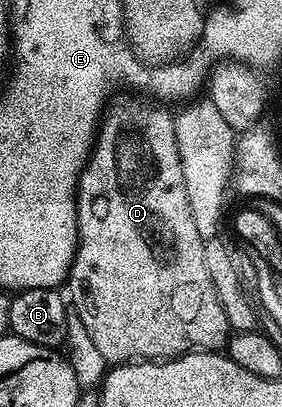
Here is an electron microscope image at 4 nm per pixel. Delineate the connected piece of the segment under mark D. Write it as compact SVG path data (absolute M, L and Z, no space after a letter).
M143 96L135 97L139 98L119 98L115 103L112 101L106 107L91 156L79 176L75 196L79 245L75 248L75 259L65 283L70 305L77 316L81 318L82 324L85 324L85 329L89 332L89 337L93 340L95 347L109 364L175 358L179 354L189 354L193 350L222 351L226 347L229 337L227 317L225 308L221 308L221 300L217 300L217 292L209 280L209 272L205 272L205 256L203 255L205 240L193 225L193 212L189 212L189 196L185 196L185 176L181 176L181 156L177 152L175 119L172 111L167 111L170 109L166 105L155 100L148 100Z

